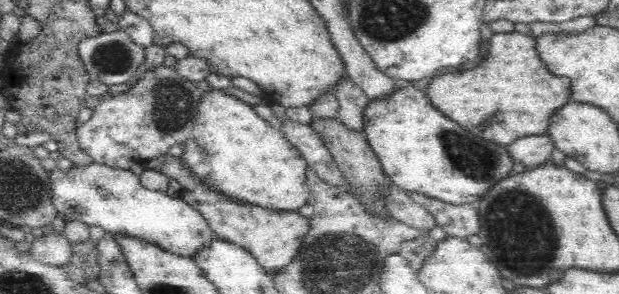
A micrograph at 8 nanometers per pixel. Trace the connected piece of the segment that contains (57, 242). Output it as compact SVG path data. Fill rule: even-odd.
M53 232L46 235L37 233L29 253L43 264L62 267L63 264L69 263L73 247L64 233Z

